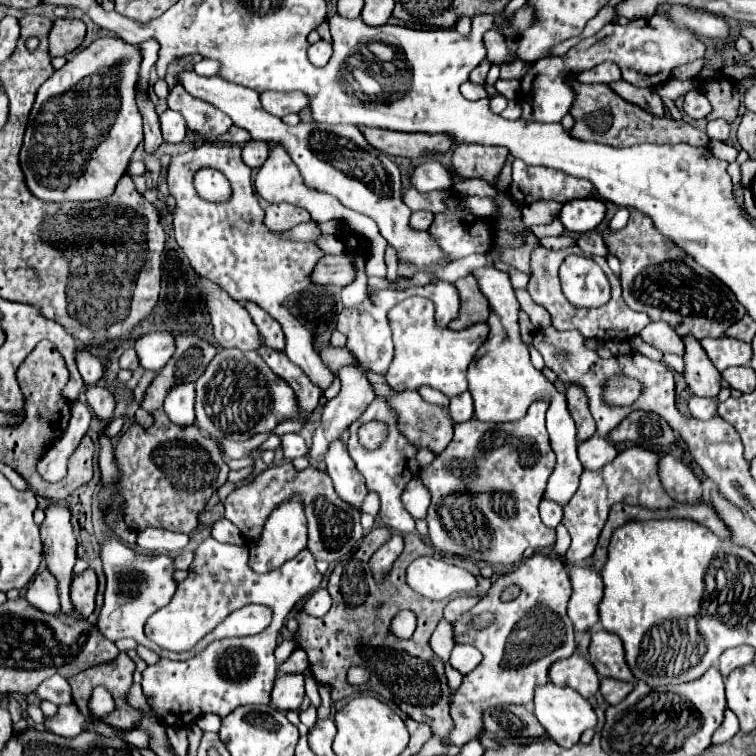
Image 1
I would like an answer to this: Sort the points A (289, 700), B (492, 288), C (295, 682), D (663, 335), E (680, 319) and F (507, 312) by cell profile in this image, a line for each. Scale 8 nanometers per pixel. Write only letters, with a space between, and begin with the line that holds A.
A C
B F
D
E

